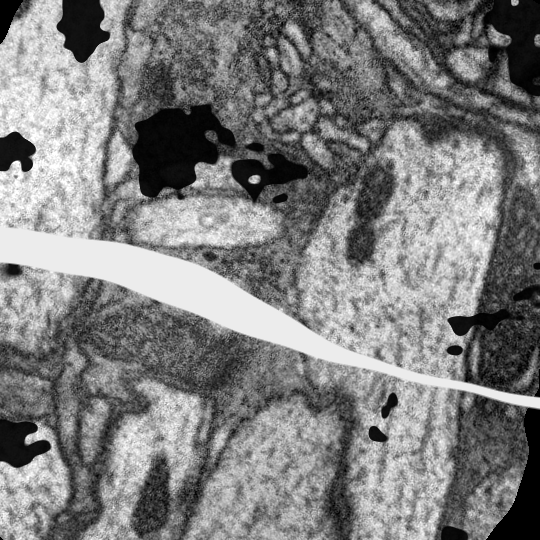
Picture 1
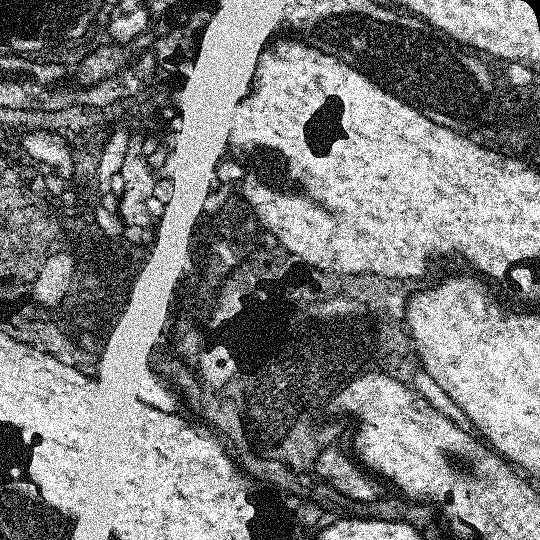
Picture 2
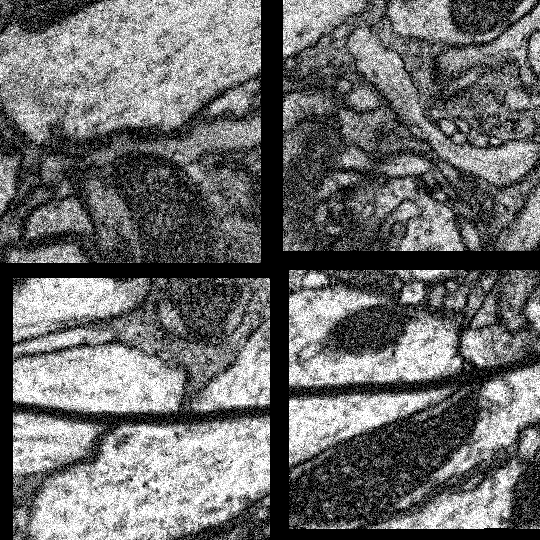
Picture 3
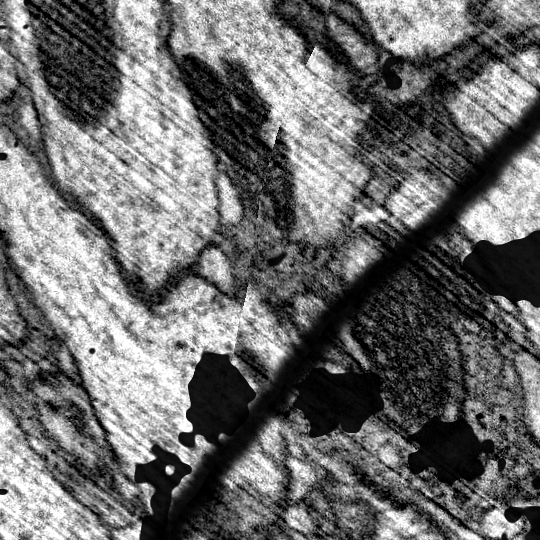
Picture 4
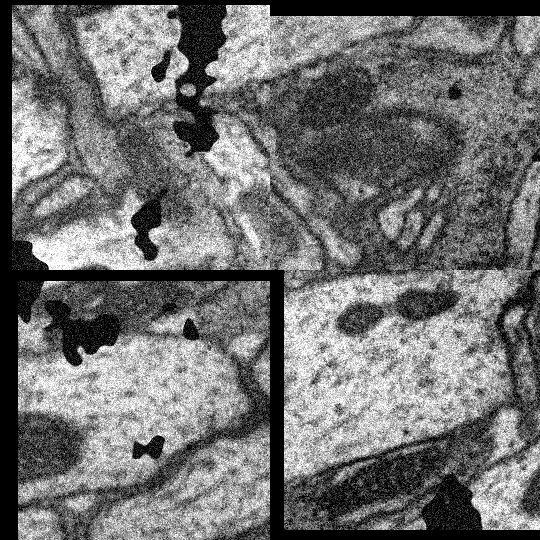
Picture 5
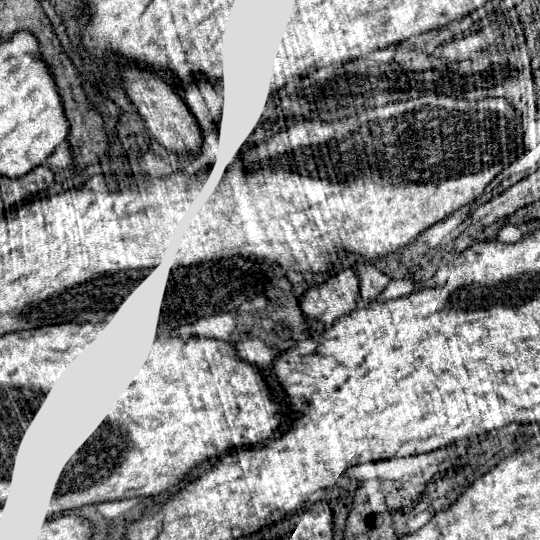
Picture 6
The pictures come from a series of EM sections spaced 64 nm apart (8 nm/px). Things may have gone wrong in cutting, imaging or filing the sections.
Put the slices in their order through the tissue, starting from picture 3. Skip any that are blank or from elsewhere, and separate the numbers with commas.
3, 2, 1, 5, 4, 6

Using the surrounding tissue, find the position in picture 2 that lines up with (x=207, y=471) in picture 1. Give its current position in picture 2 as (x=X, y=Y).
(x=446, y=400)

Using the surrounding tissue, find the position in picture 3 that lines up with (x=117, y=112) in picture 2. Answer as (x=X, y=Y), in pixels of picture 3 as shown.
(x=484, y=246)

